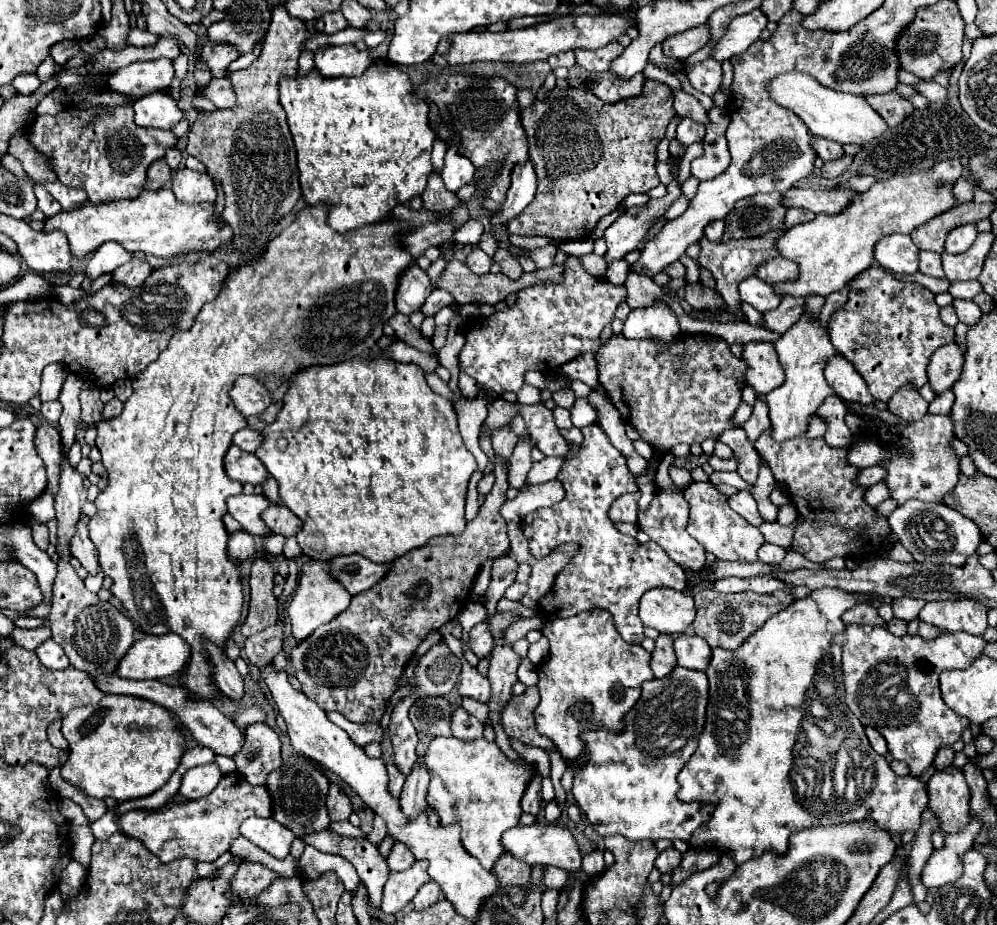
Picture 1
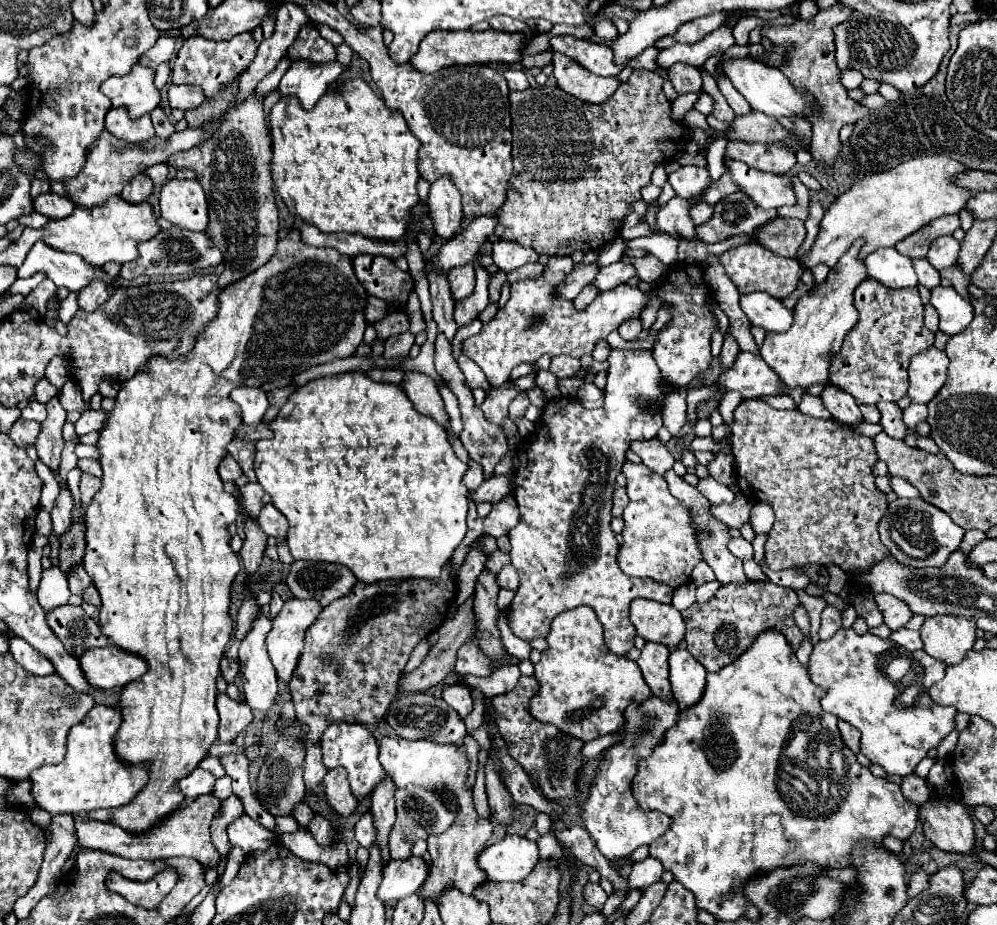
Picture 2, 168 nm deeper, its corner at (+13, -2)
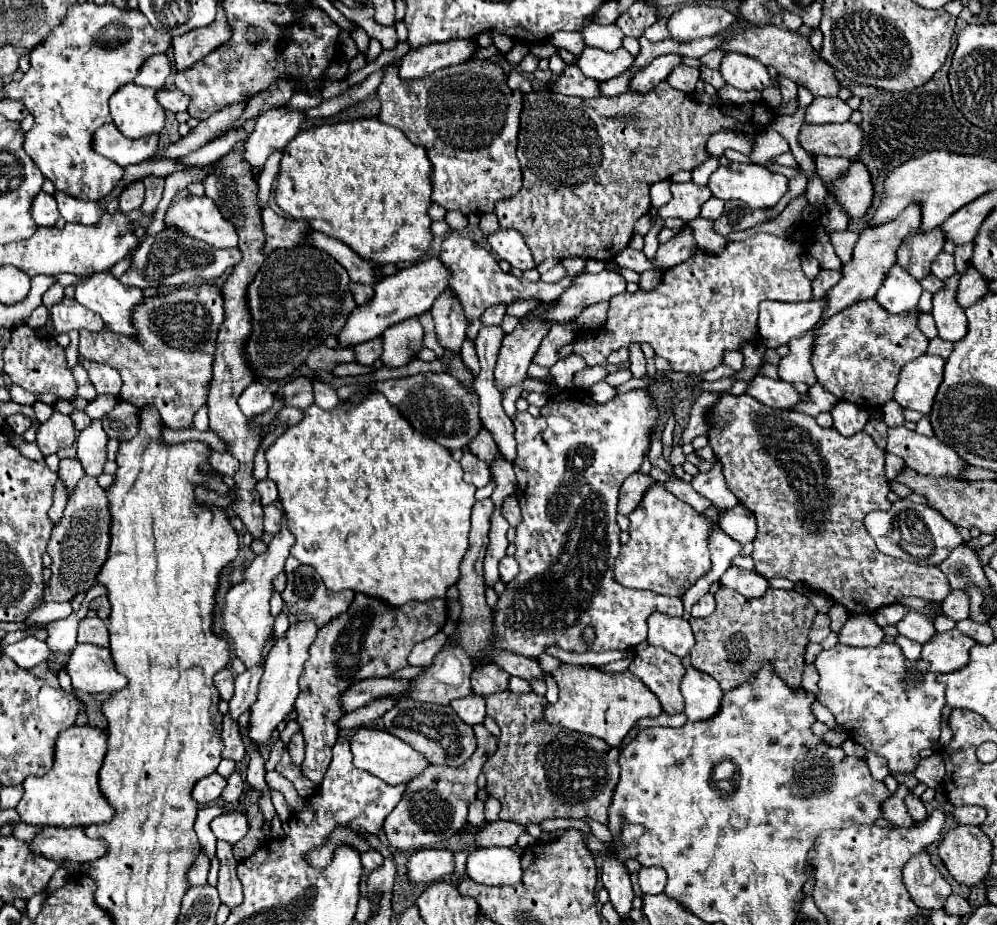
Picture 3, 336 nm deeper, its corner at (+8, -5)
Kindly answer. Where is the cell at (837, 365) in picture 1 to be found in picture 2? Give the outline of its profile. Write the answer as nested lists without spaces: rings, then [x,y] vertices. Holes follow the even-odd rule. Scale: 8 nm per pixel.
[[[827,385],[823,395],[821,395],[825,407],[829,409],[829,413],[833,415],[835,421],[839,423],[845,423],[845,425],[857,425],[861,423],[861,411],[859,411],[859,405],[857,401],[847,395],[845,391],[839,391],[837,387],[833,385]]]

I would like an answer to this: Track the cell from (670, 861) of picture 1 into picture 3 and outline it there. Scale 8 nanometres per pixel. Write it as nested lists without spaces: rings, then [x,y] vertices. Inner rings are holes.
[[[640,868],[638,884],[644,894],[660,894],[666,886],[666,872],[660,868]]]

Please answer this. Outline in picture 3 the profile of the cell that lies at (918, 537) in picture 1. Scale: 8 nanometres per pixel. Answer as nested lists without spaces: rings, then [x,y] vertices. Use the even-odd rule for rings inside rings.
[[[898,500],[890,506],[886,512],[870,512],[864,518],[864,526],[874,538],[876,546],[894,558],[908,560],[908,562],[920,562],[920,564],[940,564],[942,560],[948,558],[948,554],[964,544],[964,538],[956,530],[954,524],[950,524],[938,510],[924,506],[924,504],[914,504],[908,500]]]

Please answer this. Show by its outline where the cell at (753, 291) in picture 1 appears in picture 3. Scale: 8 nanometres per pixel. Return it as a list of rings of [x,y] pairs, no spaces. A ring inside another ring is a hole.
[[[764,300],[760,304],[758,334],[766,348],[784,346],[790,338],[804,336],[820,320],[824,300],[810,300],[800,304]]]

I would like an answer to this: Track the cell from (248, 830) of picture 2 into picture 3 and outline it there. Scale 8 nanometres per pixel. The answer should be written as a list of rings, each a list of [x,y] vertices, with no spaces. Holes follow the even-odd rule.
[[[236,812],[220,814],[218,818],[212,820],[210,826],[218,840],[226,840],[230,844],[238,844],[250,830],[248,818],[244,814],[236,814]]]

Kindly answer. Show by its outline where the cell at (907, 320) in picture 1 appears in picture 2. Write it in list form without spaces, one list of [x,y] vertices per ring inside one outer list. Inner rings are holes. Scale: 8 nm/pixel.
[[[865,279],[855,289],[855,309],[859,311],[859,321],[845,335],[839,355],[831,357],[829,385],[847,391],[859,405],[899,401],[907,395],[909,387],[909,359],[929,349],[935,341],[935,333],[923,325],[923,303],[919,291],[917,287],[893,291],[875,283],[875,279]]]

